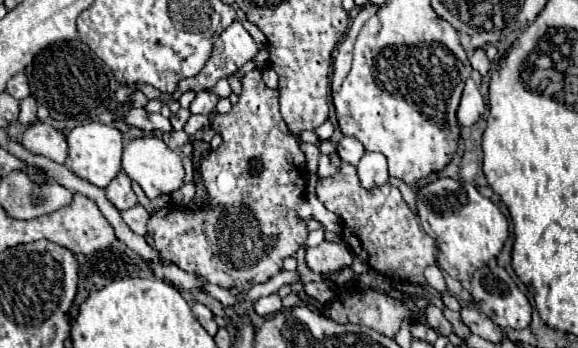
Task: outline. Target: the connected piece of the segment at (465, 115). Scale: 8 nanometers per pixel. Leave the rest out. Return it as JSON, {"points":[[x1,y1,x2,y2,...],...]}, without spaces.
{"points":[[472,79,466,81,464,93,462,93,462,101,458,107,458,121,462,127,470,127,478,121,478,117,486,111,484,99,480,95,480,89,476,87,476,83]]}

